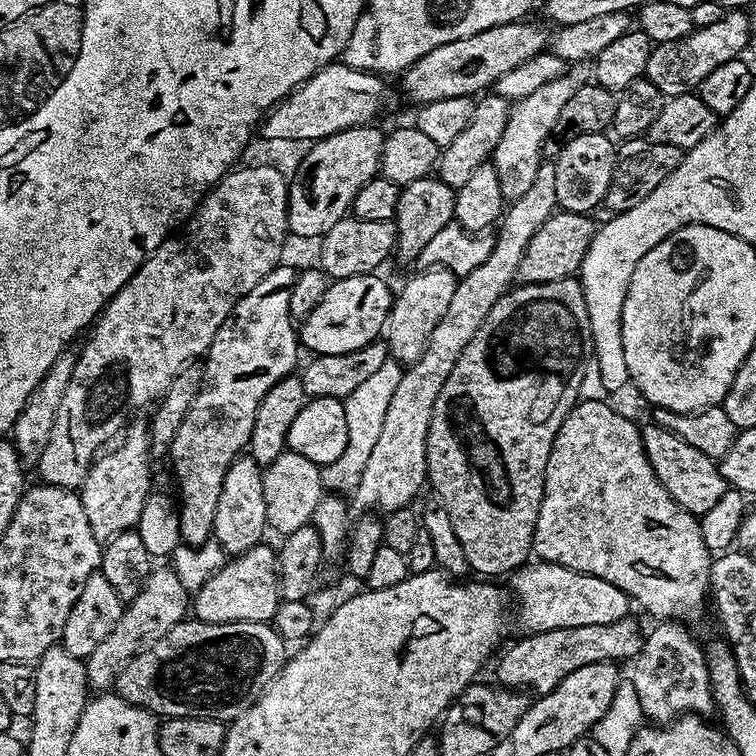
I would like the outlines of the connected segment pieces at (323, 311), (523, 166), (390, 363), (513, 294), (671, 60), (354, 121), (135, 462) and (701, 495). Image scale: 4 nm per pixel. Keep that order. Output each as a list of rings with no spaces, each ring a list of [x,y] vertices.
[[[380,274],[332,280],[318,303],[303,318],[301,328],[299,325],[299,343],[304,343],[316,356],[350,354],[362,346],[371,344],[383,333],[393,299],[393,289],[388,289],[387,282]]]
[[[559,79],[552,80],[532,93],[517,99],[510,107],[506,126],[503,128],[502,138],[492,155],[500,184],[500,194],[507,201],[513,201],[525,194],[536,177],[542,155],[539,154],[544,140],[556,128],[560,117],[556,112],[556,100],[562,94]]]
[[[389,358],[382,362],[382,366],[374,374],[370,374],[370,378],[366,378],[360,386],[354,386],[354,390],[348,396],[343,397],[346,410],[346,430],[348,431],[346,450],[342,450],[342,454],[338,454],[334,462],[323,465],[320,470],[320,482],[329,493],[348,494],[358,484],[366,462],[369,461],[373,447],[378,441],[386,410],[389,409],[390,398],[398,387],[401,373],[401,365]]]
[[[567,276],[561,280],[550,280],[548,282],[538,282],[537,284],[521,283],[519,286],[513,287],[500,296],[496,302],[494,302],[493,308],[490,310],[488,316],[478,327],[477,333],[471,338],[469,344],[461,352],[461,356],[457,359],[456,365],[450,370],[450,374],[445,378],[445,384],[438,390],[438,396],[434,399],[434,406],[432,410],[432,417],[429,422],[428,436],[425,439],[425,466],[427,468],[427,483],[436,491],[435,499],[439,503],[444,505],[445,510],[450,514],[450,522],[454,526],[454,534],[458,534],[458,542],[462,542],[462,550],[466,550],[466,558],[468,559],[468,567],[473,573],[479,574],[484,578],[496,578],[492,576],[500,576],[510,574],[516,570],[521,564],[525,563],[529,559],[532,552],[532,539],[534,538],[534,526],[538,522],[538,510],[540,509],[540,503],[542,502],[542,494],[544,493],[544,475],[546,474],[546,462],[550,458],[550,450],[554,446],[554,438],[558,434],[558,430],[562,426],[564,419],[568,417],[568,412],[571,408],[576,407],[579,397],[579,386],[582,382],[583,366],[586,357],[590,352],[590,341],[592,335],[590,334],[590,318],[586,314],[586,298],[584,297],[584,291],[580,285],[579,279]]]
[[[725,11],[724,16],[718,18],[718,22],[696,28],[680,40],[655,45],[649,54],[649,61],[646,62],[644,76],[654,82],[654,86],[658,86],[658,90],[665,97],[680,96],[683,92],[699,89],[702,78],[706,78],[710,70],[714,70],[722,62],[737,59],[743,53],[740,51],[747,46],[748,38],[752,35],[747,11]]]
[[[343,62],[325,64],[308,80],[296,85],[261,119],[258,132],[268,140],[315,142],[347,128],[367,125],[384,108],[384,84],[375,72],[351,68]]]
[[[135,420],[125,427],[122,439],[115,445],[116,452],[105,451],[93,460],[91,468],[84,475],[84,483],[78,489],[86,518],[90,522],[90,530],[94,530],[96,539],[101,542],[107,542],[117,533],[139,525],[144,499],[153,487],[152,476],[148,473],[148,424]]]
[[[649,423],[647,427],[648,429],[645,427],[642,432],[644,453],[654,474],[658,474],[658,482],[666,486],[670,498],[674,498],[678,506],[682,506],[697,518],[706,514],[706,510],[712,509],[717,504],[718,498],[722,498],[722,494],[730,488],[720,472],[719,463],[702,454],[702,450],[690,446],[690,442],[678,438],[678,434],[653,423]]]

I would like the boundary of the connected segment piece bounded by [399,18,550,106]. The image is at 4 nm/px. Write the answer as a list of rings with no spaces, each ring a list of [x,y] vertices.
[[[525,18],[509,24],[499,24],[490,30],[470,34],[470,38],[458,38],[422,54],[405,68],[399,77],[400,88],[404,91],[405,98],[412,106],[419,106],[442,98],[475,97],[483,93],[502,74],[522,65],[522,62],[534,58],[549,47],[549,29],[544,29],[540,24],[531,24],[530,21],[531,19]]]

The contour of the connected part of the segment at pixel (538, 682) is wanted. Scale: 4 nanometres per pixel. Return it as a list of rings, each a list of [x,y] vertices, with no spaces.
[[[625,618],[616,622],[606,622],[605,624],[570,626],[569,628],[559,628],[558,630],[546,630],[545,632],[534,632],[521,635],[521,640],[517,644],[512,644],[504,653],[499,653],[500,661],[496,664],[495,679],[503,687],[513,690],[529,690],[533,688],[533,693],[543,694],[554,690],[562,678],[574,674],[574,670],[582,670],[582,666],[591,664],[602,664],[605,662],[625,662],[631,661],[638,653],[640,647],[644,645],[644,636],[638,625],[632,618]]]

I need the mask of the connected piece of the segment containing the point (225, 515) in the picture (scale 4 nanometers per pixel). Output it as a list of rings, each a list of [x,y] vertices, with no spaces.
[[[241,454],[233,460],[222,478],[218,494],[218,508],[214,510],[212,530],[214,540],[224,544],[228,554],[239,554],[261,543],[268,528],[266,498],[262,494],[264,474],[262,465],[250,454]]]

